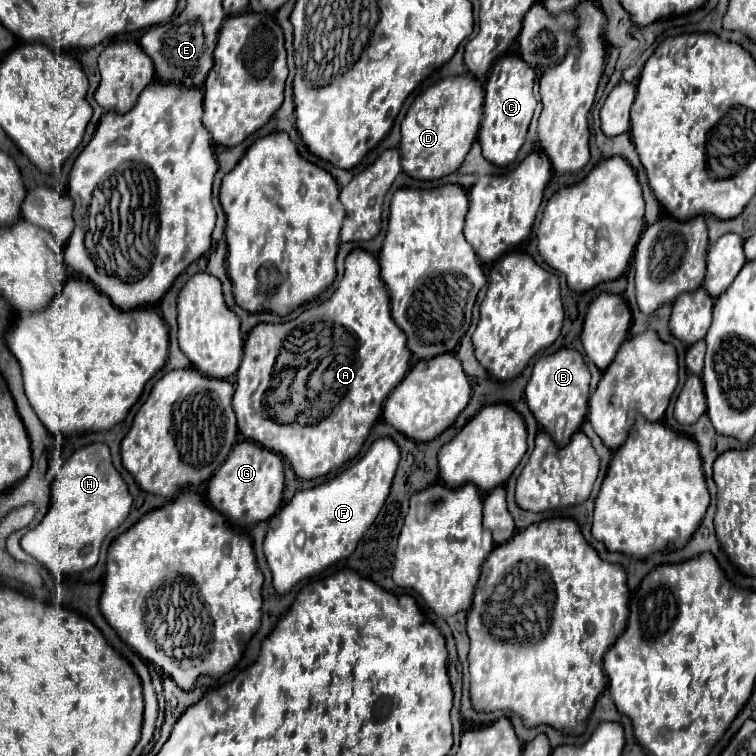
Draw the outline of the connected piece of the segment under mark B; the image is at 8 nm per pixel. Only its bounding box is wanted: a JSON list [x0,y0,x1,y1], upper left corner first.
[526,348,590,448]

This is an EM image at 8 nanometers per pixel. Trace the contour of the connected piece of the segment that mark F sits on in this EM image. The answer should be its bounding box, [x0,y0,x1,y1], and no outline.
[264,438,398,594]

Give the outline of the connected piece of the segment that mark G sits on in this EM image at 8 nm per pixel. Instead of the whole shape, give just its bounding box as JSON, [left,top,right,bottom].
[208,440,284,526]

